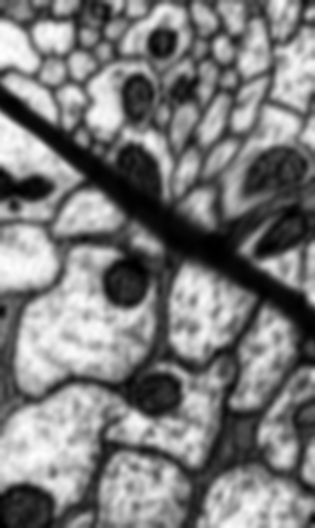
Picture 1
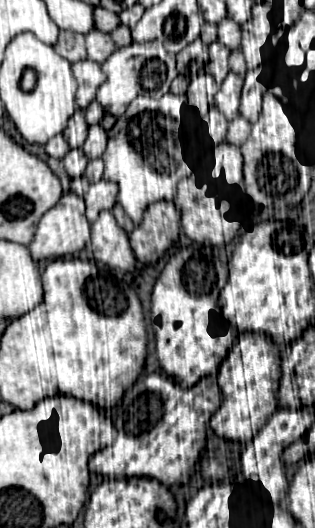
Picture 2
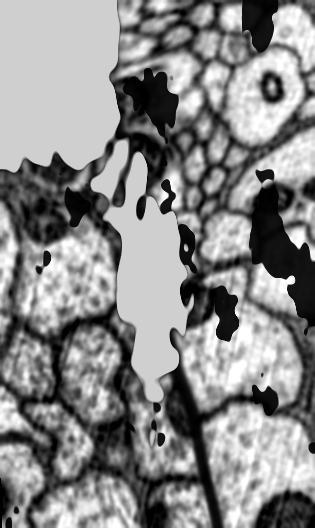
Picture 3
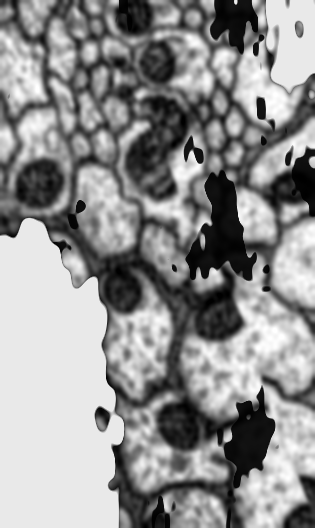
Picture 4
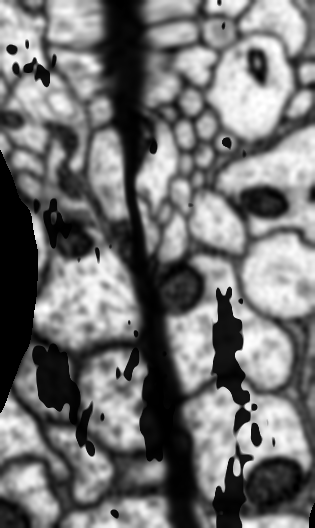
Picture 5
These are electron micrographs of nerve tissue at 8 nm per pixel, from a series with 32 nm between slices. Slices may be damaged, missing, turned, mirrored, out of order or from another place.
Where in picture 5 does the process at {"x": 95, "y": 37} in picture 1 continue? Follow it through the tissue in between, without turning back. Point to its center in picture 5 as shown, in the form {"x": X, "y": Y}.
{"x": 175, "y": 3}

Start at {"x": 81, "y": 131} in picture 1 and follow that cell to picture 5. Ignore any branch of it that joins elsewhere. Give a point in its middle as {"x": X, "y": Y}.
{"x": 192, "y": 104}

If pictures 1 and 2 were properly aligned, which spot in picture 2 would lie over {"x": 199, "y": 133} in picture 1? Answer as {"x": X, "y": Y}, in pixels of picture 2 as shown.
{"x": 220, "y": 101}

